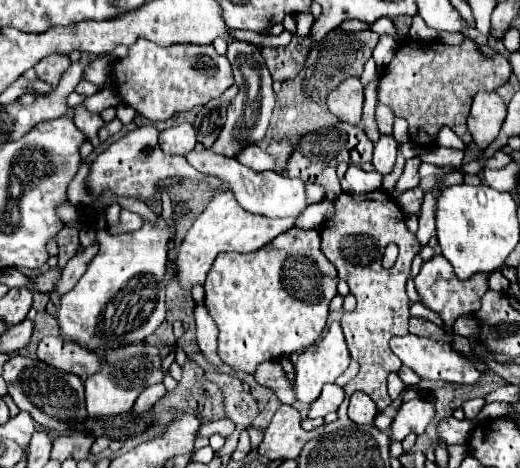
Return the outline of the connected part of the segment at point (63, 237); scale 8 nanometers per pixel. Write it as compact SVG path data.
M65 225L57 234L55 240L59 248L58 268L63 270L80 246L79 230L76 227Z

